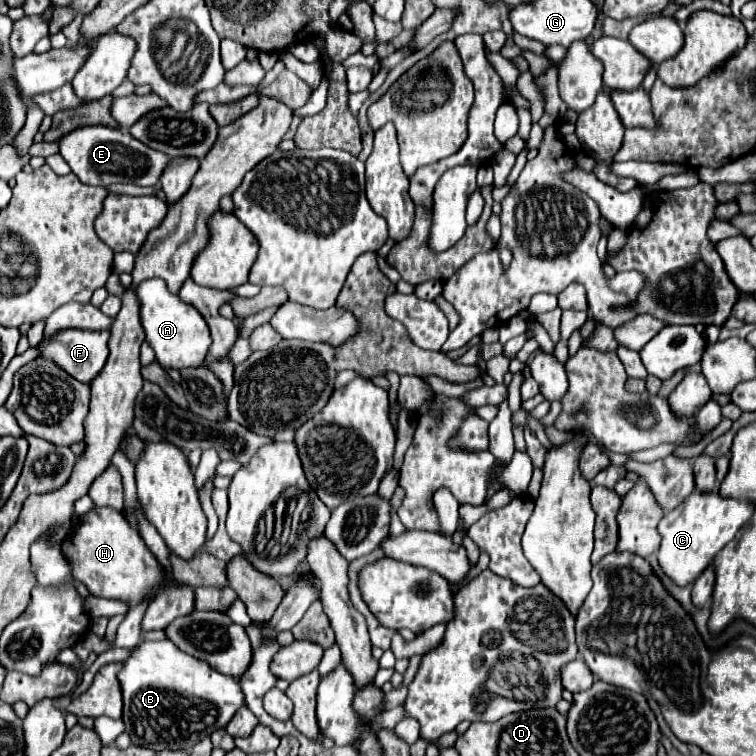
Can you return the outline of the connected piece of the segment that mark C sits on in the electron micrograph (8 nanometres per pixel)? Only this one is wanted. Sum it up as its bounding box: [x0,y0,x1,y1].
[658,491,754,587]

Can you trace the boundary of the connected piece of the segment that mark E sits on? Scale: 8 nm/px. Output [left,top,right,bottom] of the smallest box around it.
[60,127,170,187]

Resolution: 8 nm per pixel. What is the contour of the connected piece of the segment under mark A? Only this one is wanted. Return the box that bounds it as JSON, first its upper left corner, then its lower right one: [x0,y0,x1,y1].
[119,273,212,371]

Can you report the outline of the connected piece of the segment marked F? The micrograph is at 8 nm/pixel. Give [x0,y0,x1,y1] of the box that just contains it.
[38,329,110,383]

